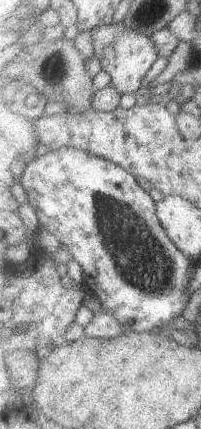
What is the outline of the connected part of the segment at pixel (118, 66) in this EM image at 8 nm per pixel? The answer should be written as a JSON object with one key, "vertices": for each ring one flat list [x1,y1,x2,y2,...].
{"vertices":[[118,22,115,25,103,25,94,30,93,45,95,46,95,55,102,61,103,69,112,77,112,84,119,89,121,95,133,93,140,97,144,93,143,81,157,63,161,56,160,49,157,49,157,42,153,41,152,35,139,33,137,29,127,27,125,22]]}

